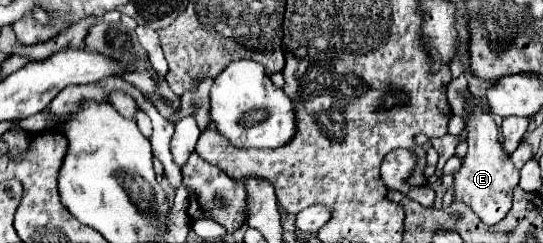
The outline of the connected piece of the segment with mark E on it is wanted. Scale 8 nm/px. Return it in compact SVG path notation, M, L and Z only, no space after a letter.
M470 95L470 111L466 115L466 133L468 133L468 153L462 163L462 167L454 173L454 197L456 201L462 201L476 211L476 215L488 223L496 225L500 219L506 217L506 213L512 207L512 189L518 185L520 173L514 169L510 159L506 157L506 151L502 149L502 143L498 139L498 125L488 109L484 109L478 101L478 97Z

